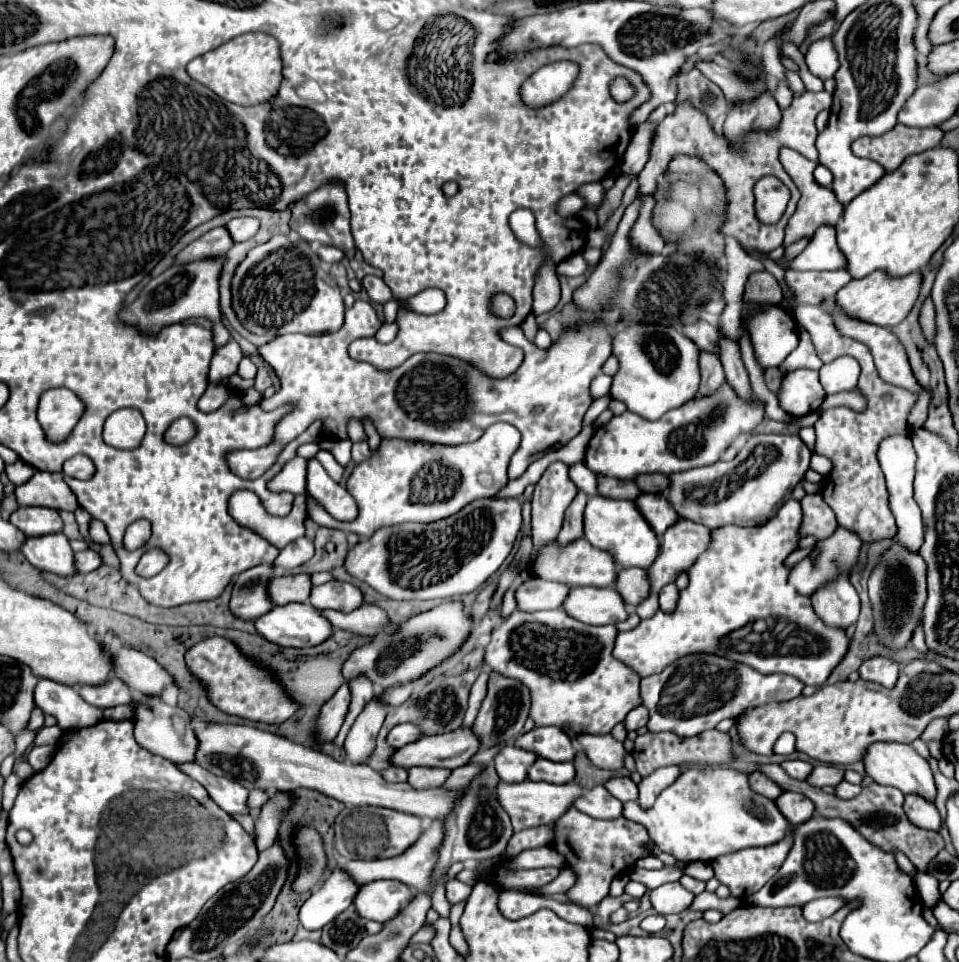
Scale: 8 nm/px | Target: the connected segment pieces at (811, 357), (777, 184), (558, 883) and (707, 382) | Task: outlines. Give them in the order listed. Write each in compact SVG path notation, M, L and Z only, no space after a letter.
M806 331L800 335L800 345L788 355L788 359L782 363L780 371L782 373L788 373L792 369L800 369L800 367L806 367L806 369L814 369L818 371L824 363L820 361L820 357L816 355L814 351L814 345L810 341L810 337L806 335Z
M766 176L754 186L756 215L760 221L776 223L784 213L790 199L790 191L779 179Z
M564 866L560 869L559 876L550 882L548 885L541 887L539 893L542 895L551 895L555 893L567 892L576 882L576 875L571 870L570 866Z
M700 353L700 373L702 373L702 381L700 381L698 397L716 393L726 381L722 363L714 353Z

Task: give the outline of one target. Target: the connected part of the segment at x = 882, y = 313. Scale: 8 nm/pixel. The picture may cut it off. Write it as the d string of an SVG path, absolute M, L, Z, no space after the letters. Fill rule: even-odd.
M874 271L864 279L852 279L844 289L840 289L840 293L836 293L836 303L852 317L860 317L862 321L874 325L892 327L908 317L920 295L920 285L922 285L920 271L904 277L890 277L884 271Z

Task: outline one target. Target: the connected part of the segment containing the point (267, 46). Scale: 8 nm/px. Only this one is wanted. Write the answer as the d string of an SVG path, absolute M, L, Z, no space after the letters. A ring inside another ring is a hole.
M244 33L230 39L228 43L212 49L186 67L198 83L212 89L218 97L232 101L236 105L256 105L272 99L282 83L282 59L278 41L266 33Z

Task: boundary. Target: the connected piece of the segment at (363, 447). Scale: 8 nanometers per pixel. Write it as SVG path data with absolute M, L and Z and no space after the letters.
M354 443L352 445L352 461L354 463L362 463L370 459L370 449L368 449L368 443Z

